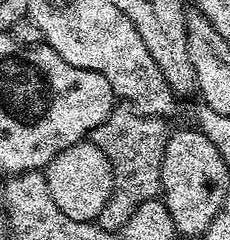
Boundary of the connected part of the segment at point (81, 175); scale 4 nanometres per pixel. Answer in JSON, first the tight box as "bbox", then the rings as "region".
{"bbox":[46,139,114,222],"region":[[[91,139],[79,140],[74,146],[66,146],[62,154],[58,154],[48,163],[46,169],[50,198],[66,214],[66,218],[74,218],[74,222],[93,222],[102,214],[102,206],[110,202],[110,194],[114,186],[114,174],[106,154],[92,144]]]}

